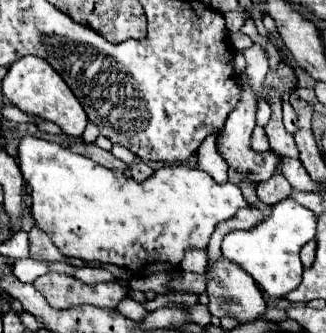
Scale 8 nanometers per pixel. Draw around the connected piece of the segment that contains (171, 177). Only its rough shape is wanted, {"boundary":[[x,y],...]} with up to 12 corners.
{"boundary":[[21,138],[35,224],[63,256],[179,270],[235,184],[163,166],[135,182]]}

